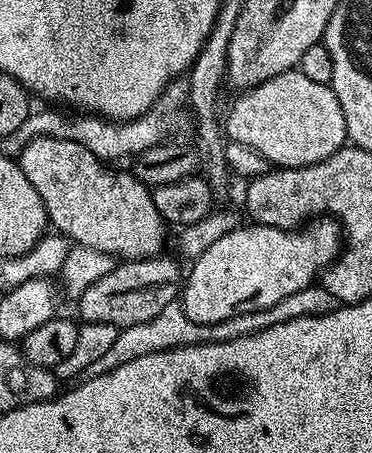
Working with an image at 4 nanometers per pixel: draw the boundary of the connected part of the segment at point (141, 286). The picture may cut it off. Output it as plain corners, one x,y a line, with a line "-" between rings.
157,258
121,262
118,263
118,268
91,281
77,300
77,308
82,316
80,319
91,324
107,322
120,330
155,318
168,303
176,301
179,296
179,288
178,285
173,285
172,274
157,272
161,262

